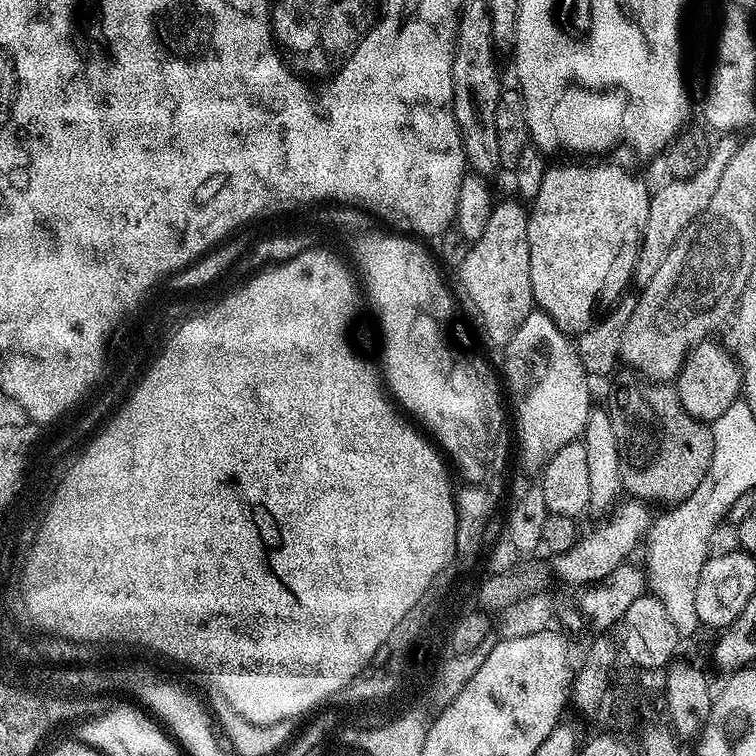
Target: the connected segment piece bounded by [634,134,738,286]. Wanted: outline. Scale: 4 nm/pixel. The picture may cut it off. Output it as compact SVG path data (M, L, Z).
M732 134L721 135L717 140L711 145L708 157L696 174L685 180L668 182L666 186L652 192L650 214L646 214L646 226L640 233L640 249L634 273L637 285L642 286L646 282L650 282L650 278L654 278L654 273L658 270L658 266L662 266L666 254L670 254L670 246L674 246L674 242L678 242L682 230L686 230L686 226L690 226L690 222L694 222L694 218L698 218L698 214L702 214L702 210L706 210L706 206L710 203L710 197L714 195L714 190L718 190L722 170L726 170L730 158L734 158L738 140Z

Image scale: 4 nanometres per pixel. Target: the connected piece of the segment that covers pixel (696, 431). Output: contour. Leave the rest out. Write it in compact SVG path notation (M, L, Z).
M636 378L633 384L624 384L621 388L614 389L612 392L612 401L607 401L606 407L610 414L610 422L614 422L614 438L618 446L618 462L620 463L620 486L629 497L643 502L658 500L664 503L664 506L675 506L690 494L694 494L698 482L702 482L702 478L706 478L706 470L710 470L710 458L714 454L714 438L712 437L711 427L705 421L695 420L690 414L686 414L682 402L678 398L676 389L671 383L649 382L644 378Z

